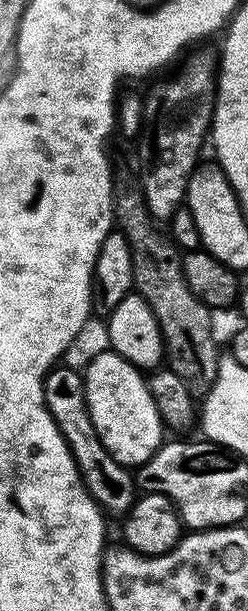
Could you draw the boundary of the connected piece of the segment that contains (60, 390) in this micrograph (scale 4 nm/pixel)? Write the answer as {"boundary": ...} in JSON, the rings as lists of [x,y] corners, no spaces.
{"boundary":[[[64,363],[56,364],[46,372],[43,379],[45,403],[51,413],[51,418],[57,423],[57,427],[73,455],[75,466],[79,468],[79,474],[83,476],[83,484],[87,486],[91,496],[108,514],[126,515],[131,510],[133,494],[136,492],[137,486],[132,474],[120,465],[112,457],[111,452],[99,442],[99,436],[95,433],[91,416],[87,410],[83,378],[84,374],[80,370],[71,369]]]}

